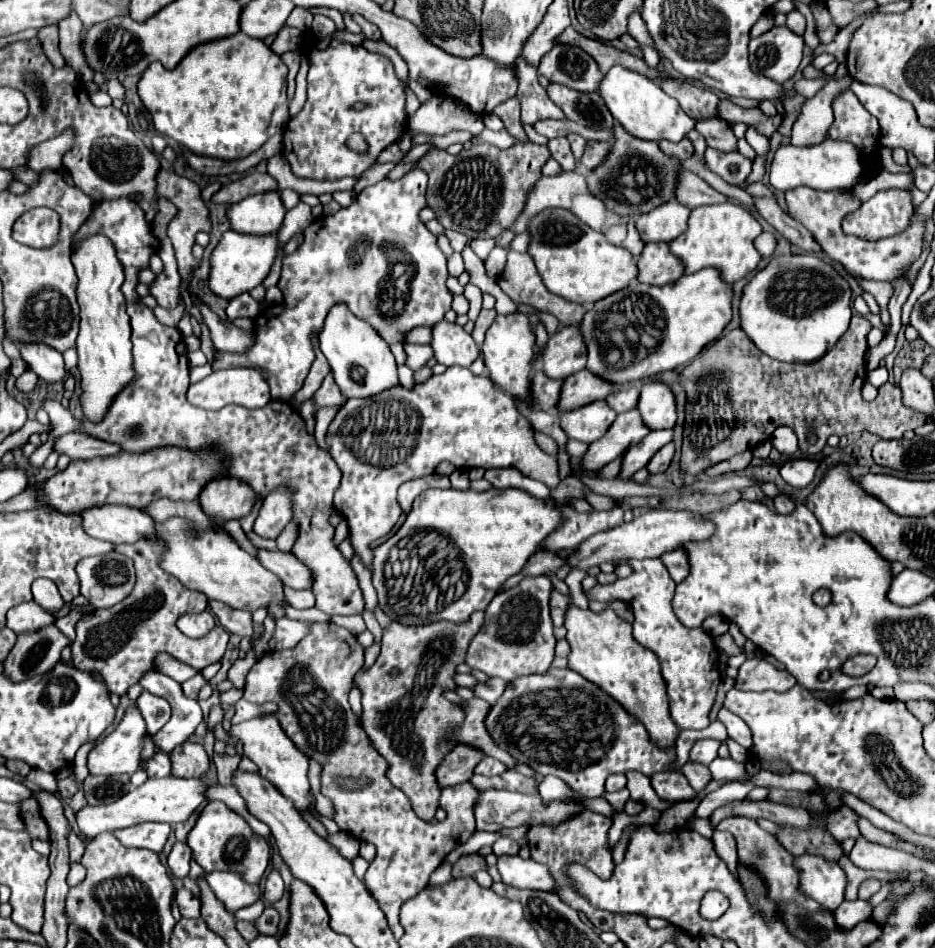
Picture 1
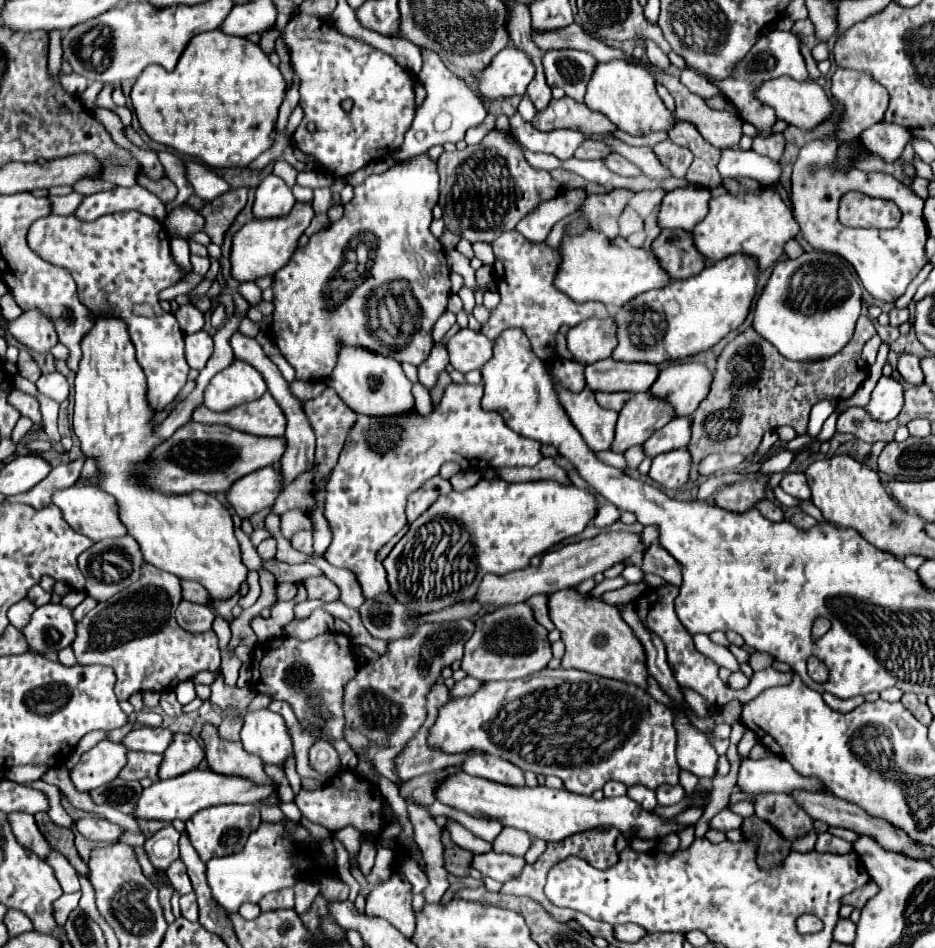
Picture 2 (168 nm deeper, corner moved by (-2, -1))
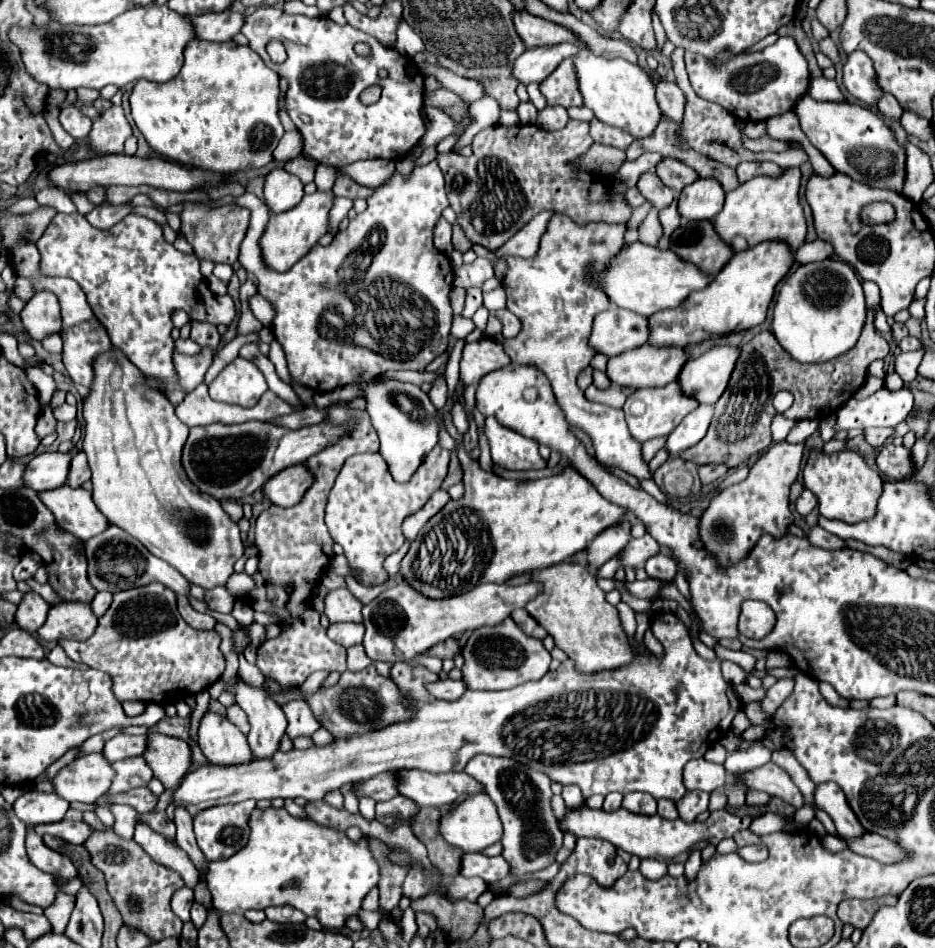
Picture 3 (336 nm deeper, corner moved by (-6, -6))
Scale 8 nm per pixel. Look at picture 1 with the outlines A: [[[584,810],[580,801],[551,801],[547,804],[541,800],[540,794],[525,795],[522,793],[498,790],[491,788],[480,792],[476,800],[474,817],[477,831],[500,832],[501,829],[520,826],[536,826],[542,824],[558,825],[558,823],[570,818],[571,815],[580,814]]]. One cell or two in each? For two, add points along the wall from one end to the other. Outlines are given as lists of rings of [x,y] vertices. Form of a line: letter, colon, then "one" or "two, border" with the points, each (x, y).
A: one

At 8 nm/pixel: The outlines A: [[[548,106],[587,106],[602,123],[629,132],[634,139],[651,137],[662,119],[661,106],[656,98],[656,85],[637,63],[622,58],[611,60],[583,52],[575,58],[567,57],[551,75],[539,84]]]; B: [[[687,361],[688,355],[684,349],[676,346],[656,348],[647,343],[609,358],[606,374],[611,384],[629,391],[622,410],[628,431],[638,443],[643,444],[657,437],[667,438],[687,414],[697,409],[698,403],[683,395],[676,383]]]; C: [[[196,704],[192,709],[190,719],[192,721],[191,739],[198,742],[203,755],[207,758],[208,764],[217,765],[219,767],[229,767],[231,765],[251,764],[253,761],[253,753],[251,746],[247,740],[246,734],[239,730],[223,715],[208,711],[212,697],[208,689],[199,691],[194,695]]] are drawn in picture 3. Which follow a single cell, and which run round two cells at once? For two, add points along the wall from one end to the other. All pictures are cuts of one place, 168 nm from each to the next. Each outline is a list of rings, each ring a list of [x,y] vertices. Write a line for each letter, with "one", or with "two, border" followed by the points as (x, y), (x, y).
A: two, border (574, 58), (573, 65), (578, 79), (578, 90), (584, 104)
B: two, border (675, 382), (671, 381), (663, 386), (636, 388), (629, 391)
C: two, border (208, 711), (199, 719), (197, 740)

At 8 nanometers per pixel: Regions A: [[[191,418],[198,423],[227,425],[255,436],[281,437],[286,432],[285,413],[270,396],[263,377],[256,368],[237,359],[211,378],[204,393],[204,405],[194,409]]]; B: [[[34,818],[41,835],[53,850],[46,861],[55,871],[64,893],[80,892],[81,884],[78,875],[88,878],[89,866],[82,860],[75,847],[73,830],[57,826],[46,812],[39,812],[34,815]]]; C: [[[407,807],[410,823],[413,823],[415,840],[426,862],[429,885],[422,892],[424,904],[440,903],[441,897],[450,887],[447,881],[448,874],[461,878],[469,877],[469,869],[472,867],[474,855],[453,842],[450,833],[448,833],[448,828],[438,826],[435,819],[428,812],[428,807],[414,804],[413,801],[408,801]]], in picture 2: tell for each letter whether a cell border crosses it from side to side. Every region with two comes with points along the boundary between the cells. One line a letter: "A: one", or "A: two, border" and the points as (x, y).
A: two, border (267, 391), (256, 399), (244, 401), (223, 411), (211, 410), (203, 405)
B: two, border (53, 850), (58, 851), (78, 874)
C: two, border (442, 828), (440, 837), (443, 845), (443, 867), (448, 873)

